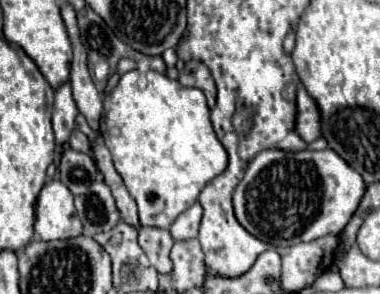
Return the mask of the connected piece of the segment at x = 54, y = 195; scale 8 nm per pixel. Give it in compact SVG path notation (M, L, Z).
M58 179L48 181L36 199L34 231L42 241L82 235L82 223L74 209L74 195Z

